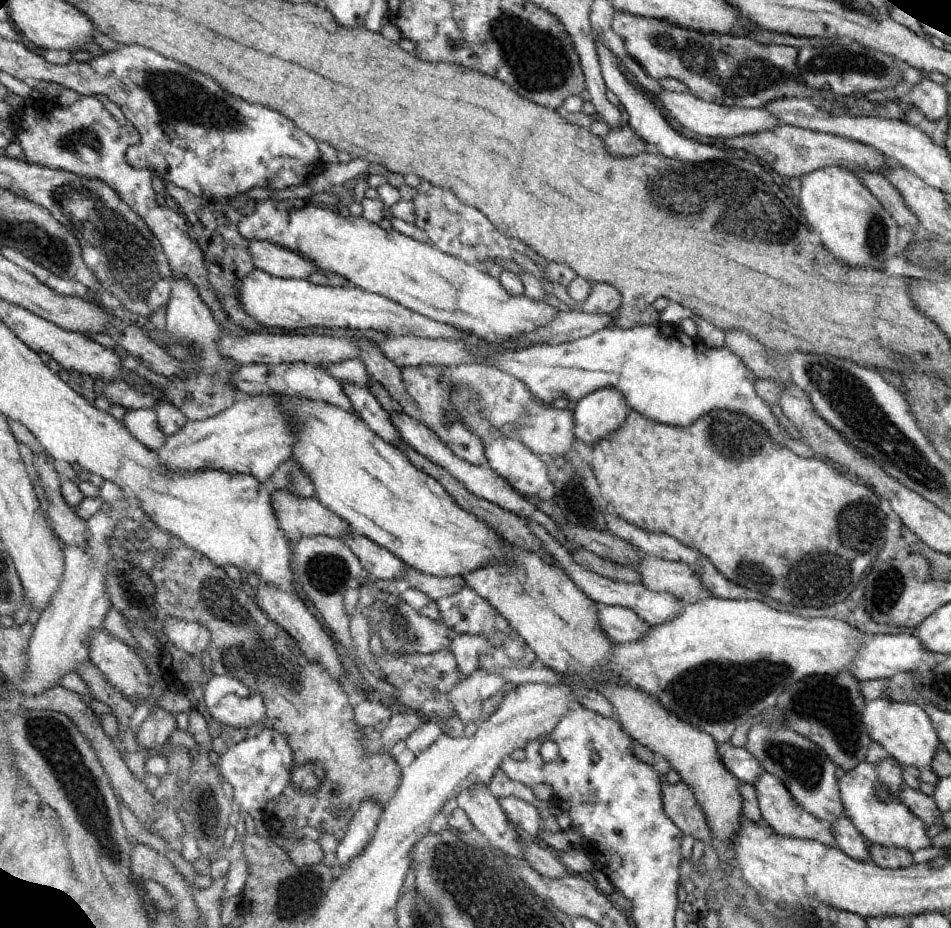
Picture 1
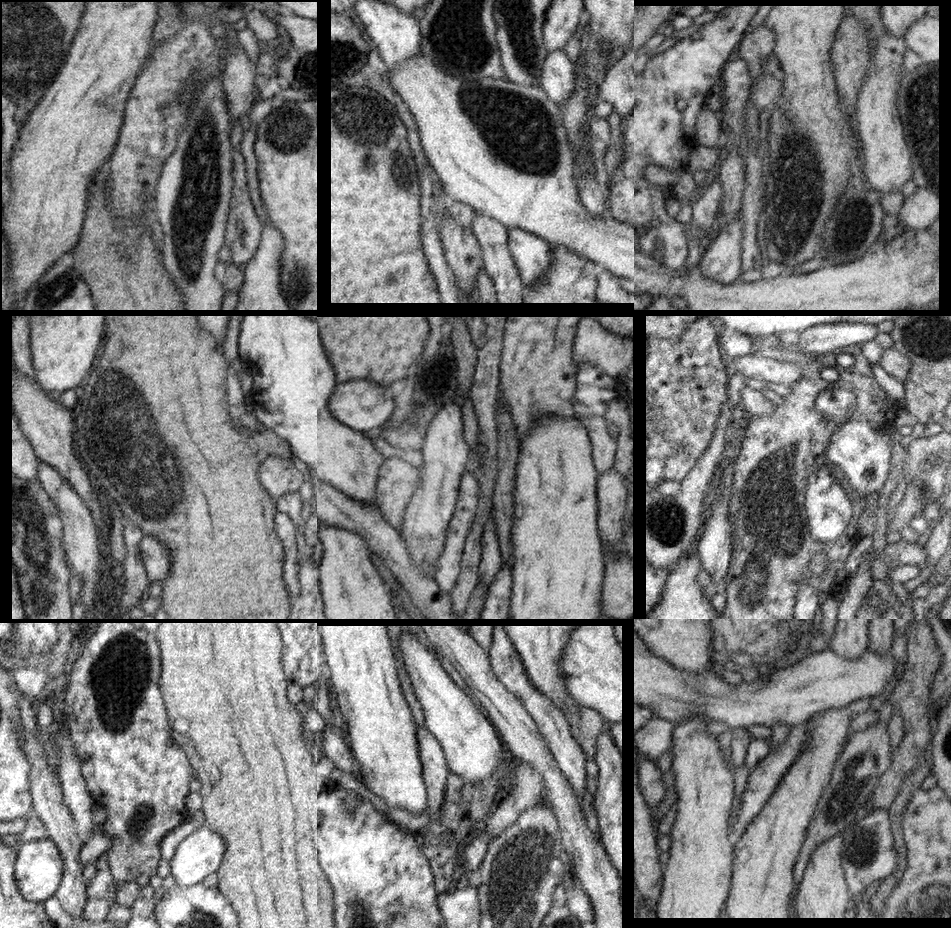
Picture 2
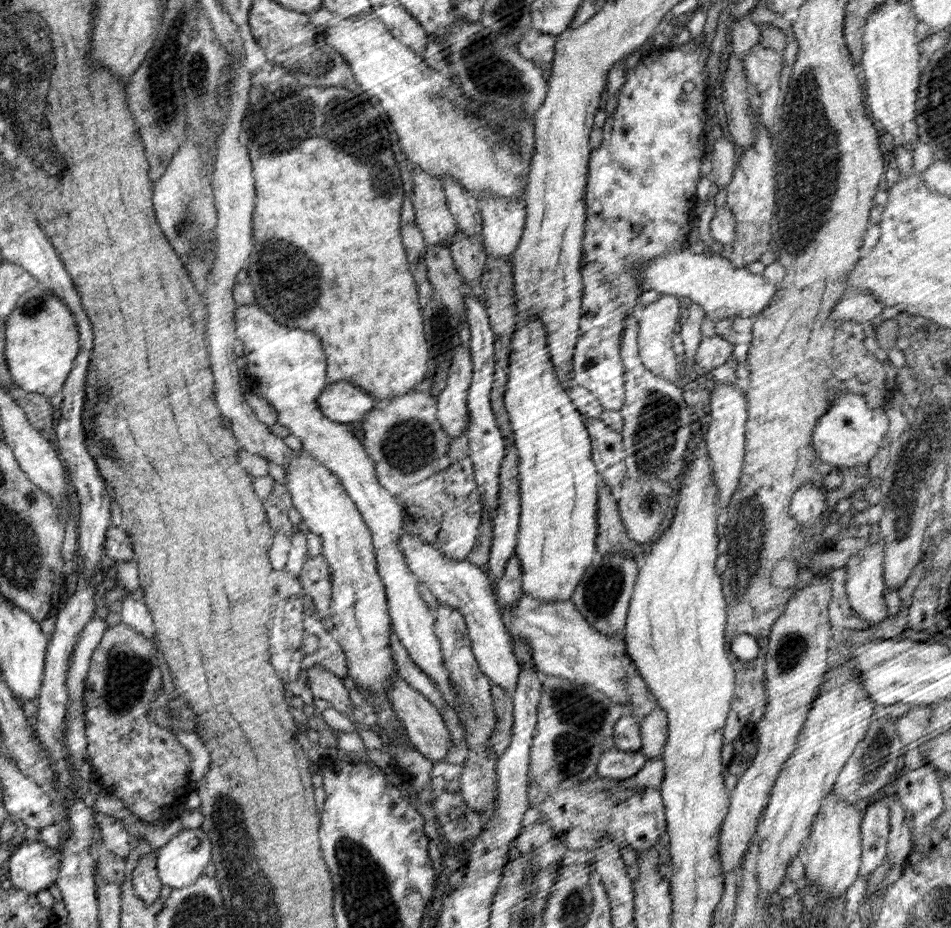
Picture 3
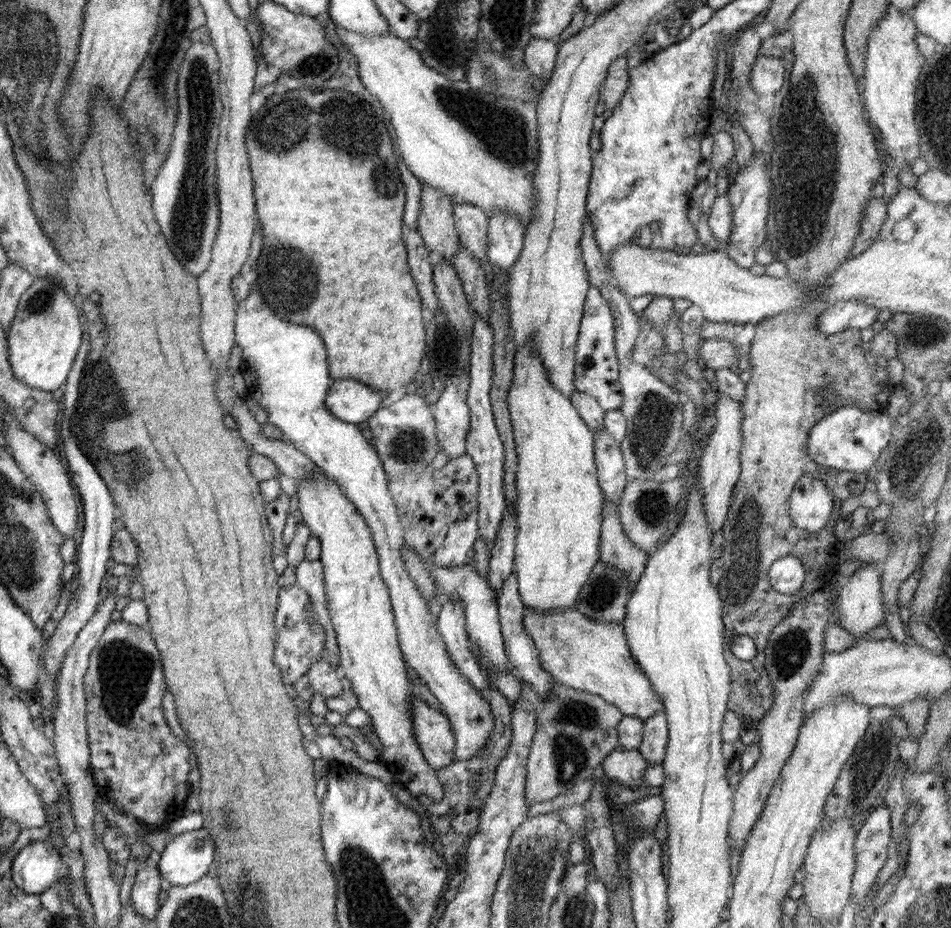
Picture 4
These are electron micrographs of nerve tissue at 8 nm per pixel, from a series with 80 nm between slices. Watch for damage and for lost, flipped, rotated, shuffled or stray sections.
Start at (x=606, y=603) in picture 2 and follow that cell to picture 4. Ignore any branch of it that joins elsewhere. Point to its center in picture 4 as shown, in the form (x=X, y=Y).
(x=616, y=550)

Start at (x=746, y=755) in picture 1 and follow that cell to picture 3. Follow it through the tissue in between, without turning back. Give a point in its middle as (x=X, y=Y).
(x=533, y=45)

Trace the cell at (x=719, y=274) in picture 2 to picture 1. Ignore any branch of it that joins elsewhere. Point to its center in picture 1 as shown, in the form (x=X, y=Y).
(x=487, y=818)

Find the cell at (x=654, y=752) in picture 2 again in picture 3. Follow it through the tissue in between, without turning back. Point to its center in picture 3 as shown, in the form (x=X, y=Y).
(x=654, y=725)

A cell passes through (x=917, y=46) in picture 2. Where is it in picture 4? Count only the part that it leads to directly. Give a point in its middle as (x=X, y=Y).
(x=938, y=14)

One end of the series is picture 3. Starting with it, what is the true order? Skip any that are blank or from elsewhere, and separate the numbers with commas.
3, 4, 1, 2

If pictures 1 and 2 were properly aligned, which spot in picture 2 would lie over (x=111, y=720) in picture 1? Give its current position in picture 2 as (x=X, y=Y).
(x=915, y=593)

